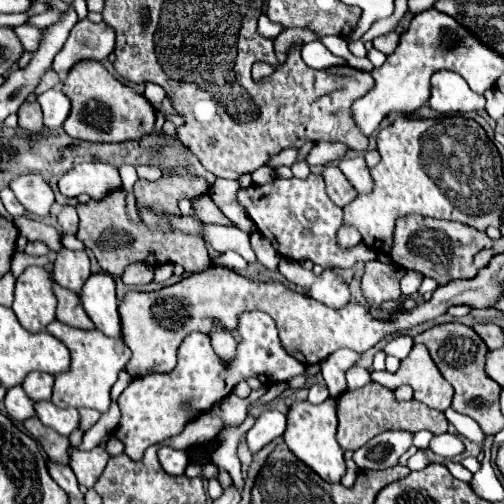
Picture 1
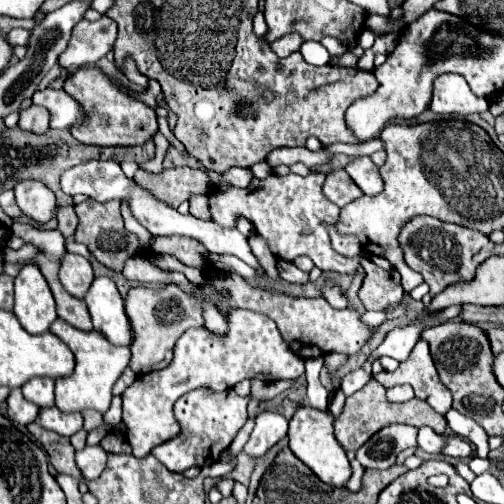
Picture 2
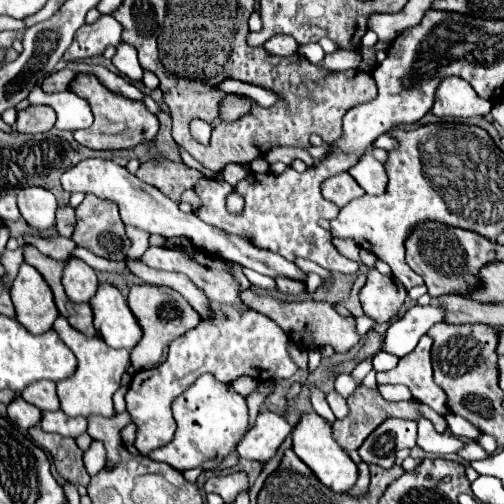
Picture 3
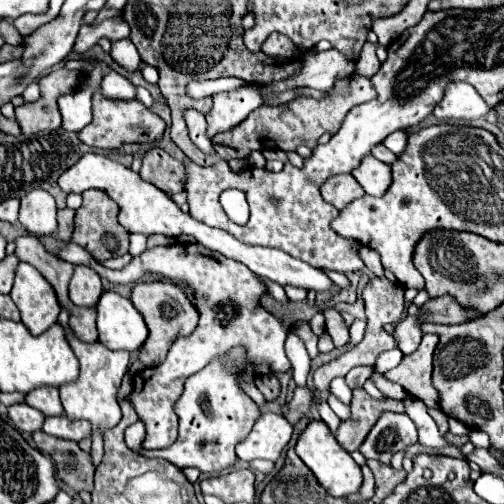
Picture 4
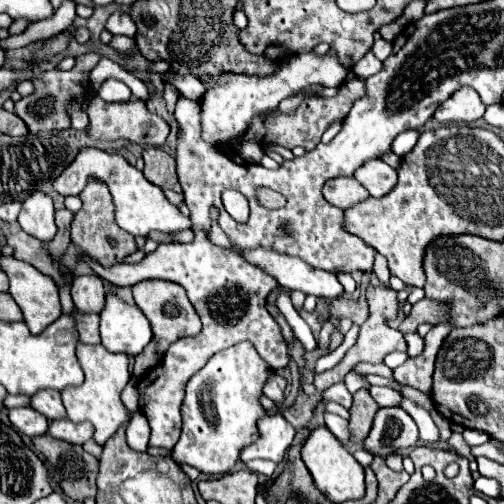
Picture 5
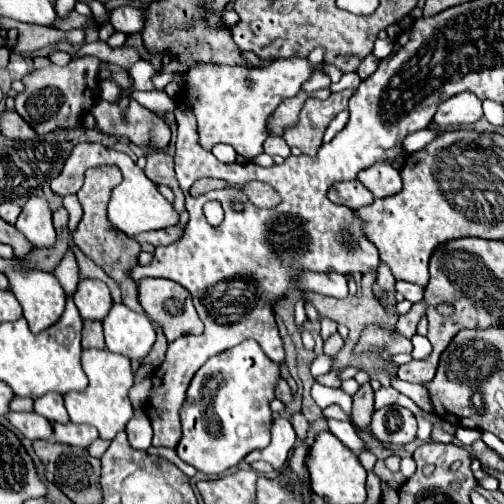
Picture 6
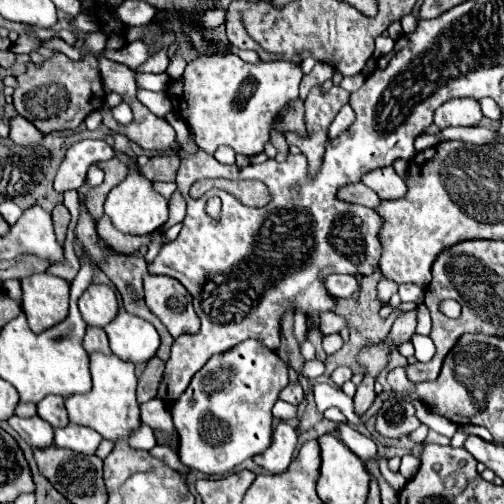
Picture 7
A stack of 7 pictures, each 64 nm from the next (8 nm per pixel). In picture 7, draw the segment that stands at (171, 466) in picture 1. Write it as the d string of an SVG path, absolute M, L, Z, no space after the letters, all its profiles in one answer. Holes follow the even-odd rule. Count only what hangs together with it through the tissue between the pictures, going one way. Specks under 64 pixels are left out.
M244 340L242 344L212 356L192 378L188 390L170 406L170 414L176 420L178 430L178 456L180 462L192 470L208 476L228 474L240 462L264 452L272 440L272 406L278 400L278 392L288 386L288 364L278 354L268 352L258 340Z

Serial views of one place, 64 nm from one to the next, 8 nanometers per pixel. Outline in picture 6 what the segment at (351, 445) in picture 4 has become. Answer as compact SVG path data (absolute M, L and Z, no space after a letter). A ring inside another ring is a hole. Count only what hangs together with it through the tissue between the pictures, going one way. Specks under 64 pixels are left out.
M364 384L354 394L354 406L352 406L352 414L350 414L354 428L358 432L360 430L368 430L372 414L374 414L374 392L372 392L370 384Z

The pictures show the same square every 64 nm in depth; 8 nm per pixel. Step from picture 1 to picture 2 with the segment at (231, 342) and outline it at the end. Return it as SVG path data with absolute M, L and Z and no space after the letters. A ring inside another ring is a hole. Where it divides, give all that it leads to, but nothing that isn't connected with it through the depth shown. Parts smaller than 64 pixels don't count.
M204 306L204 318L206 318L206 328L208 328L212 334L216 334L218 338L224 338L224 336L226 336L226 332L228 332L228 322L226 322L226 318L224 318L220 312L216 312L216 308Z

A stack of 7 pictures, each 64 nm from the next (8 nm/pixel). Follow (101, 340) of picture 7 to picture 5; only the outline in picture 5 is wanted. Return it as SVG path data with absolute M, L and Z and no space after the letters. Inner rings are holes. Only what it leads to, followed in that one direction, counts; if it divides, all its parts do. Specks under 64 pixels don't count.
M74 310L72 314L76 322L78 340L84 344L100 344L100 332L98 332L98 314L82 314Z

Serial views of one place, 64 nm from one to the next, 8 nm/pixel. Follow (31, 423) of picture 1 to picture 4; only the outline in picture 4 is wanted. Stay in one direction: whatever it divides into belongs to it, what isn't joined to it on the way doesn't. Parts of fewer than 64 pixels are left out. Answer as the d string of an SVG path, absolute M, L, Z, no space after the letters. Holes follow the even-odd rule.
M42 430L32 434L34 444L40 452L48 452L56 466L56 474L62 482L66 482L76 494L80 490L92 490L94 484L94 468L88 460L88 454L80 450L80 446L72 440L50 436Z

